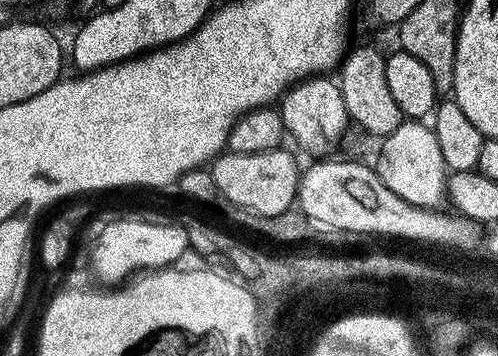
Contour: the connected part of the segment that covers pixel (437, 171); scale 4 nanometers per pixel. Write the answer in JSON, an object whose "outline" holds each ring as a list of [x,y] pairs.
{"outline":[[[405,120],[401,123],[397,130],[382,140],[380,156],[374,167],[386,188],[411,205],[433,210],[443,205],[448,171],[437,136],[427,123],[420,120]]]}

